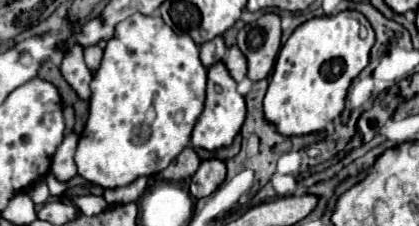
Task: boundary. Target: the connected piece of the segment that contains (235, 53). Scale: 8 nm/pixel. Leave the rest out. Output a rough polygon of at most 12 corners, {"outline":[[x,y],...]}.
{"outline":[[237,45],[223,57],[237,83],[247,77],[247,59]]}

